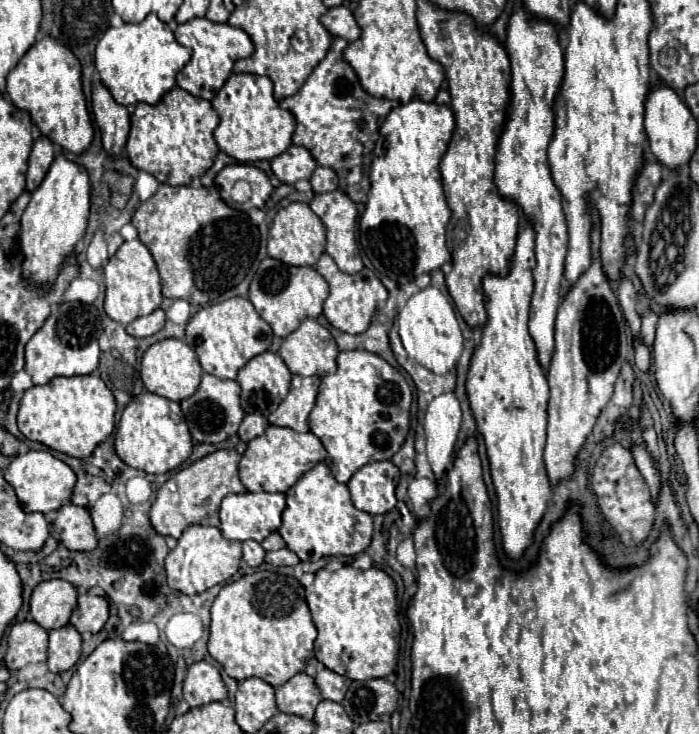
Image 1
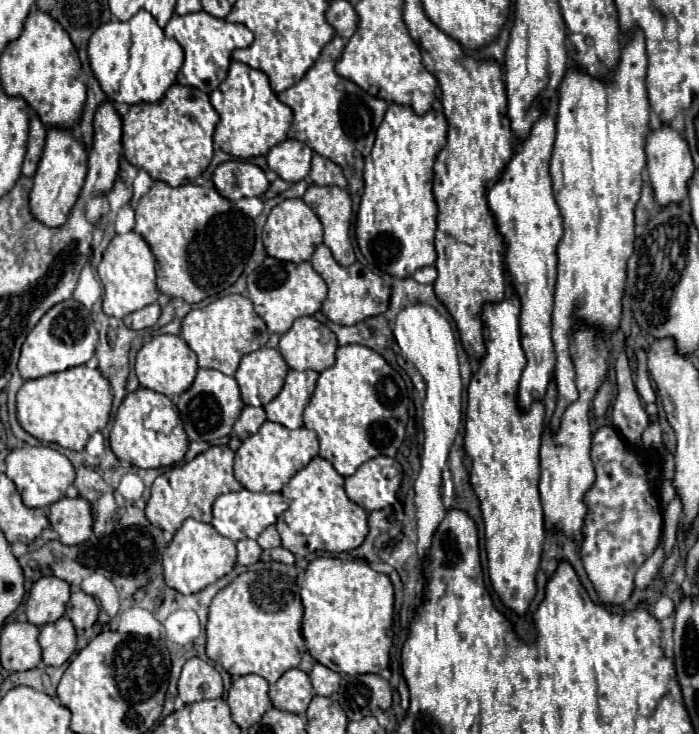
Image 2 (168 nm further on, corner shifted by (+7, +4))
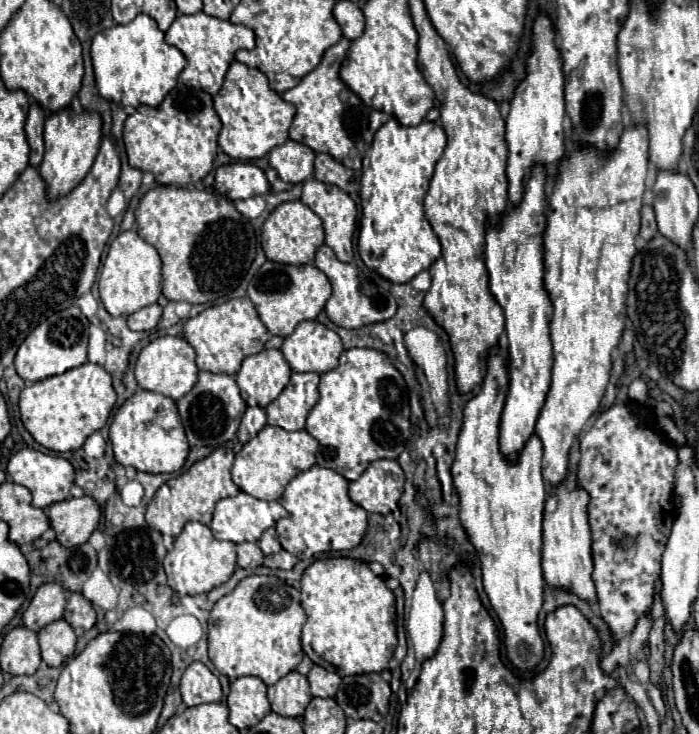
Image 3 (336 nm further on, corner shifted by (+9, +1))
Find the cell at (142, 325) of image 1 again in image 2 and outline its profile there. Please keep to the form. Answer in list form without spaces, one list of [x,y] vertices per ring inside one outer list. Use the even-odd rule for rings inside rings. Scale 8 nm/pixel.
[[[153,303],[153,305],[147,305],[147,307],[139,309],[139,311],[129,313],[129,315],[127,315],[123,321],[125,321],[125,325],[127,325],[129,329],[141,331],[141,329],[153,327],[153,325],[157,323],[159,315],[161,315],[161,307],[159,307],[157,303]]]

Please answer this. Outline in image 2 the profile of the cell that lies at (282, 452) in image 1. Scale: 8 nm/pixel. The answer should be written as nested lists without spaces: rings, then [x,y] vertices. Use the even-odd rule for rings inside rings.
[[[265,421],[261,429],[247,437],[241,447],[235,453],[235,479],[249,491],[281,491],[283,485],[297,473],[301,471],[315,455],[319,453],[319,443],[317,443],[317,433],[301,427],[301,429],[287,429],[279,423]]]

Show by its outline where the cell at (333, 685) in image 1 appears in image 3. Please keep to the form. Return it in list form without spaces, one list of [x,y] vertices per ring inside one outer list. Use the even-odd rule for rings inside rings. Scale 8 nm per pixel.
[[[313,666],[311,672],[307,674],[307,680],[311,684],[311,694],[319,696],[319,698],[333,698],[339,684],[341,684],[341,676],[335,672],[327,672],[321,666]]]

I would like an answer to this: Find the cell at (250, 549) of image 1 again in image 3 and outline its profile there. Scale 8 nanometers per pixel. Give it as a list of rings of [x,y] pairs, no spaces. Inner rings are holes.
[[[243,542],[237,546],[237,566],[239,568],[257,568],[263,566],[263,552],[257,544],[251,542]]]

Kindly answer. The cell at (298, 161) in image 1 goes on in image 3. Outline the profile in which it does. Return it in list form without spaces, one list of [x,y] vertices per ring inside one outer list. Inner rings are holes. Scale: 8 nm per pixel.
[[[287,140],[269,152],[271,168],[277,170],[281,180],[291,184],[305,182],[309,176],[313,176],[313,160],[315,152],[309,146],[293,140]]]

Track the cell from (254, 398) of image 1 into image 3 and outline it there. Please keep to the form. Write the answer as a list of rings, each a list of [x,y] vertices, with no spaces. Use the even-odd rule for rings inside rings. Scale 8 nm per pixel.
[[[261,350],[259,354],[247,356],[241,370],[235,374],[241,396],[247,406],[265,408],[273,402],[283,388],[289,384],[291,368],[283,358],[281,350]]]

